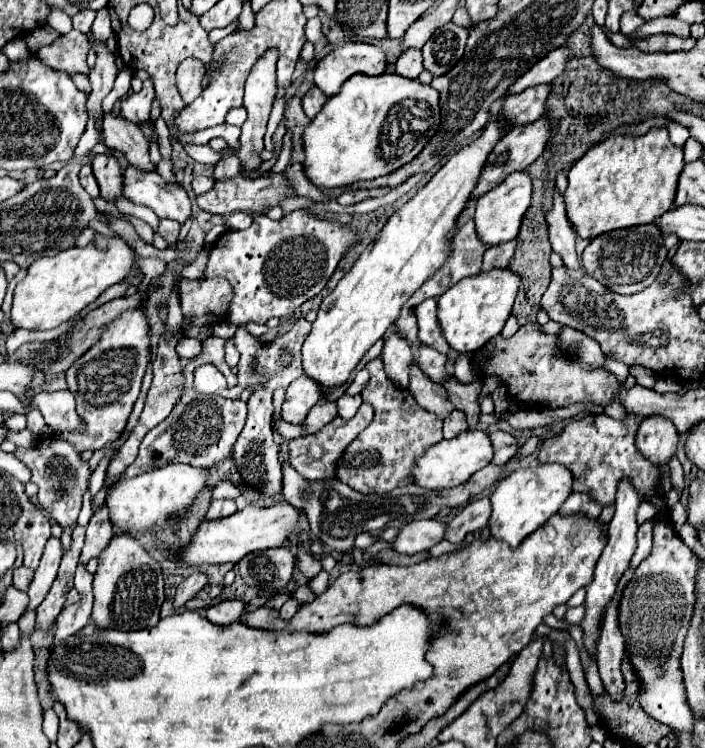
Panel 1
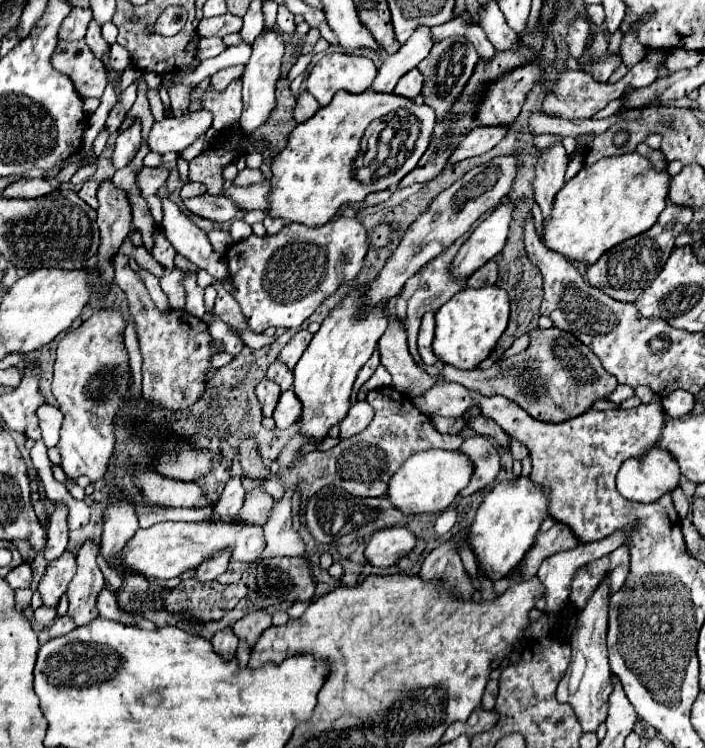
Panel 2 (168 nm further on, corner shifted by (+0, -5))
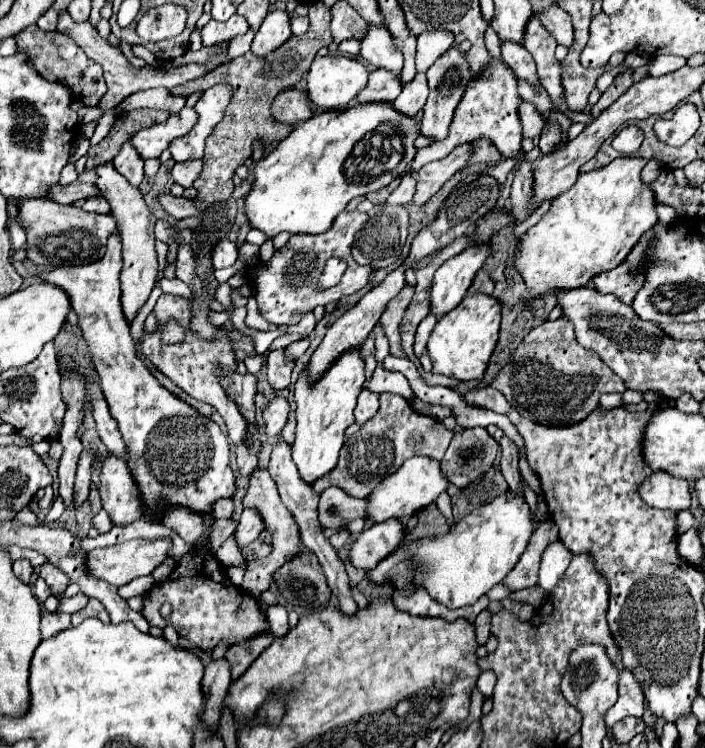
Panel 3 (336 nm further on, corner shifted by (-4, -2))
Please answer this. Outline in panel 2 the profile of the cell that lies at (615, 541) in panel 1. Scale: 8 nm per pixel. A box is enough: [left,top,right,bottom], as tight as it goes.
[556,577,612,731]

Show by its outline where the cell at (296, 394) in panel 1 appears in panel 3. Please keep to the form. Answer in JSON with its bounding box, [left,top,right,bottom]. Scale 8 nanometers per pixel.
[262,396,290,436]

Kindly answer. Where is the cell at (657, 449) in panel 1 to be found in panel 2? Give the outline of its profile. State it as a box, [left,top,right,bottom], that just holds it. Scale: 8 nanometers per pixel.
[618,443,680,503]

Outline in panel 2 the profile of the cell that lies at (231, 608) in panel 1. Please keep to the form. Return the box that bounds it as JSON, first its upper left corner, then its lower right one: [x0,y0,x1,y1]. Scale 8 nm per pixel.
[212,627,238,655]

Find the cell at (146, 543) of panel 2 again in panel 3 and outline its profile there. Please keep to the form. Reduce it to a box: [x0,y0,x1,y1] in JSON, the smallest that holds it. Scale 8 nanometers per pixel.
[86,540,170,586]

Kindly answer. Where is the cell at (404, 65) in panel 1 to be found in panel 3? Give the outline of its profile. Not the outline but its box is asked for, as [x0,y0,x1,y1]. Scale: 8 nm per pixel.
[392,74,428,116]

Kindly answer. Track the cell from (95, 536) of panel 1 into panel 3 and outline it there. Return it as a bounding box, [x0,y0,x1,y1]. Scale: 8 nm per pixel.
[72,598,110,624]

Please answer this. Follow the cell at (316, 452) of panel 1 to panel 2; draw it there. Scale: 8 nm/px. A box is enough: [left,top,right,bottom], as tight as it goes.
[340,401,374,441]

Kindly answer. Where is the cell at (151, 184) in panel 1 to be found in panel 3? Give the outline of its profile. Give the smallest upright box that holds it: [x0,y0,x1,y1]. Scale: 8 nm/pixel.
[212,240,238,270]

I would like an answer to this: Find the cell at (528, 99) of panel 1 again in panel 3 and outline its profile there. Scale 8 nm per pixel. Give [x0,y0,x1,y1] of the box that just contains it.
[412,144,472,206]

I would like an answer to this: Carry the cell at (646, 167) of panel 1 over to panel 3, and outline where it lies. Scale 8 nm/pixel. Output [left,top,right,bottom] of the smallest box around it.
[514,158,658,298]

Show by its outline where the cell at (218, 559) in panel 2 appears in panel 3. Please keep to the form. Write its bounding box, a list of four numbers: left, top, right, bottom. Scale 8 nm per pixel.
[234,508,264,548]

